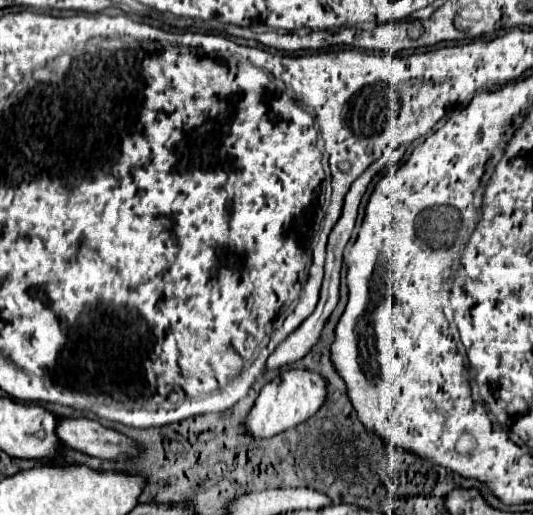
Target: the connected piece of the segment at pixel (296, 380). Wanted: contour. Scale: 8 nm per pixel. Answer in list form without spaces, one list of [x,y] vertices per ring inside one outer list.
[[[285,369],[261,389],[245,421],[245,429],[253,437],[263,437],[263,439],[273,437],[309,419],[325,403],[325,397],[327,397],[327,379],[321,373],[311,369]]]

